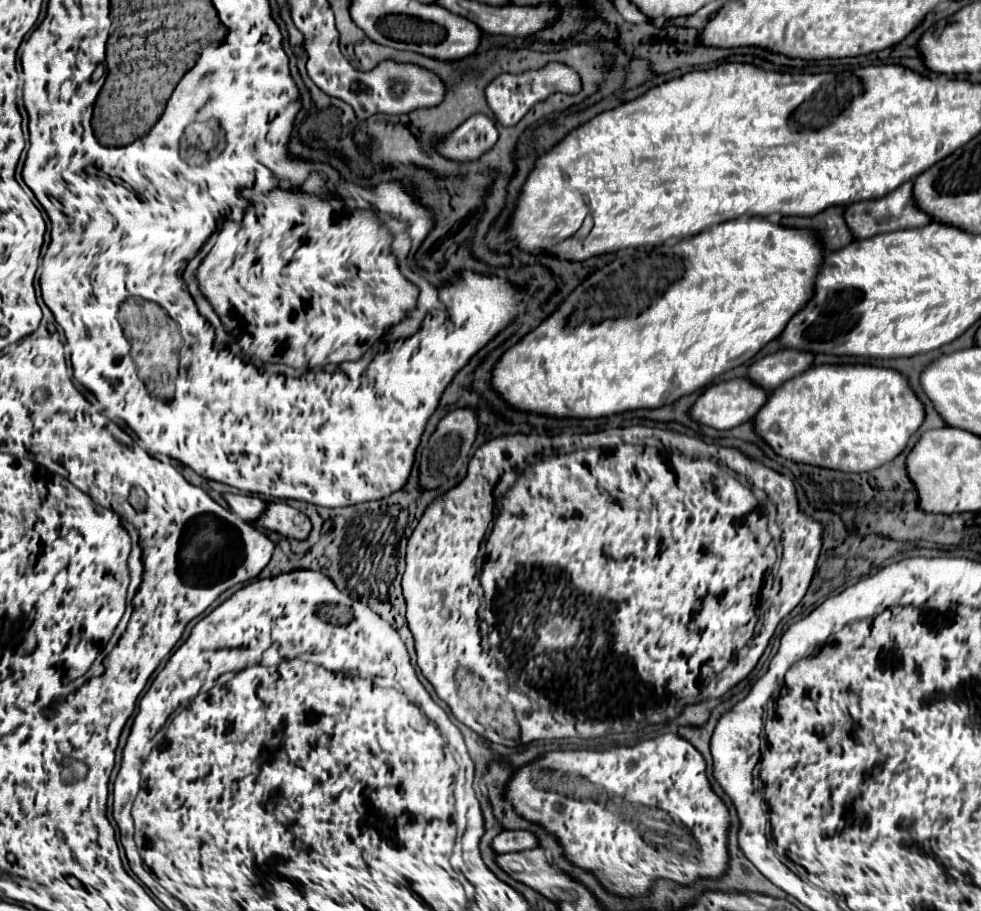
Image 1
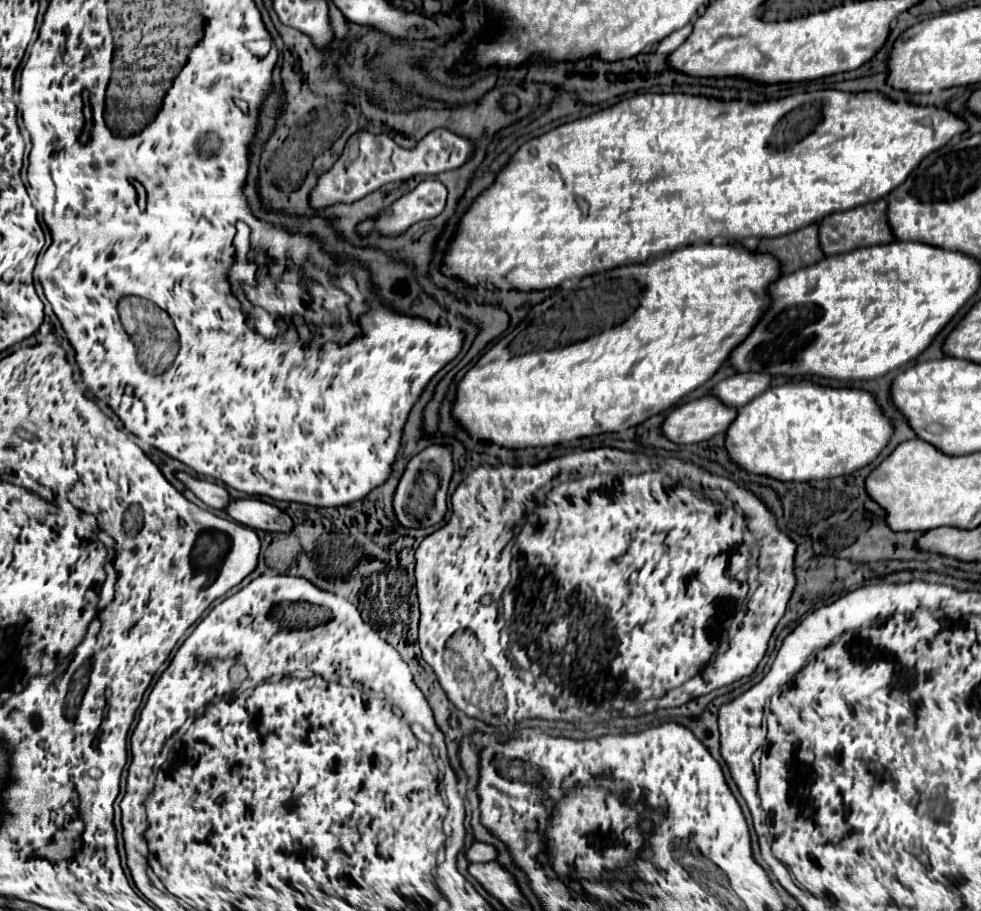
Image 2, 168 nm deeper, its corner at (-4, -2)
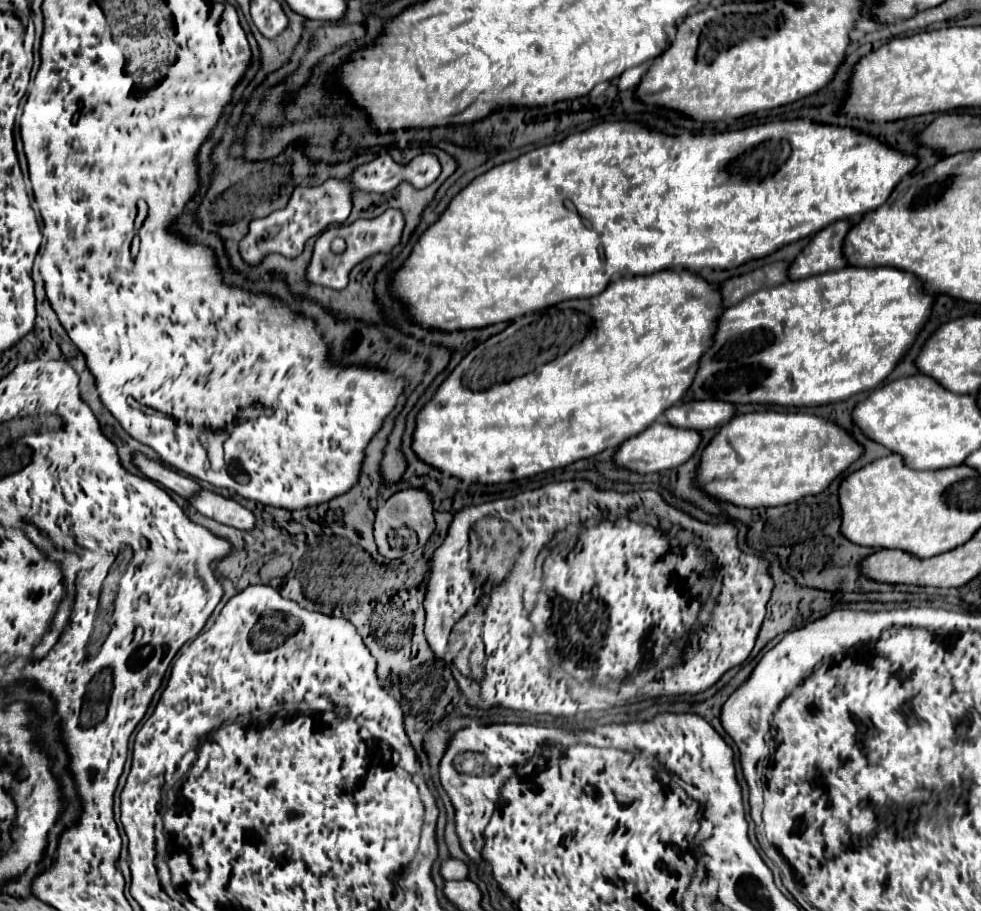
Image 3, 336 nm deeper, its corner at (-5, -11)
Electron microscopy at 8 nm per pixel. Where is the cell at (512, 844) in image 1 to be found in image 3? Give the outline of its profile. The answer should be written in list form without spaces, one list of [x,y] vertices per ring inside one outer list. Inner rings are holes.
[[[448,860],[442,864],[442,876],[446,880],[464,880],[468,878],[468,864],[462,860]]]

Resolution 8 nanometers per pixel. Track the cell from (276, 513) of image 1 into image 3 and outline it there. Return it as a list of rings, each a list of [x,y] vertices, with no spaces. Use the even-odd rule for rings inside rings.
[[[202,490],[190,502],[194,504],[194,508],[200,514],[204,514],[216,522],[222,522],[226,526],[232,526],[238,530],[254,530],[256,528],[254,512],[250,512],[248,508],[244,508],[242,504],[238,504],[232,498],[224,498],[216,492]]]

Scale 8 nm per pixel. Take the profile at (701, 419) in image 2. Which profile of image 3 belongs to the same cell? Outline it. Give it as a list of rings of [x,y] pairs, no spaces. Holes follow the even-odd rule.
[[[654,422],[650,428],[646,428],[642,434],[626,440],[614,460],[618,466],[622,468],[630,468],[630,470],[636,470],[640,474],[648,474],[648,472],[658,472],[658,470],[666,470],[666,468],[674,468],[674,466],[680,466],[684,462],[688,462],[692,458],[692,454],[698,450],[702,442],[702,434],[696,432],[696,430],[690,430],[690,428],[676,428],[676,426],[670,426],[670,424],[664,424],[664,422]]]

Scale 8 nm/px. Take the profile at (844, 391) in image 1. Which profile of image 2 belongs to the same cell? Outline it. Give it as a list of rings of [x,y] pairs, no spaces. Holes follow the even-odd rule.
[[[809,381],[771,387],[751,403],[737,411],[737,417],[725,431],[725,447],[729,459],[751,475],[765,475],[779,481],[821,481],[849,475],[869,465],[893,435],[891,421],[881,413],[873,395],[861,389],[819,387]]]

